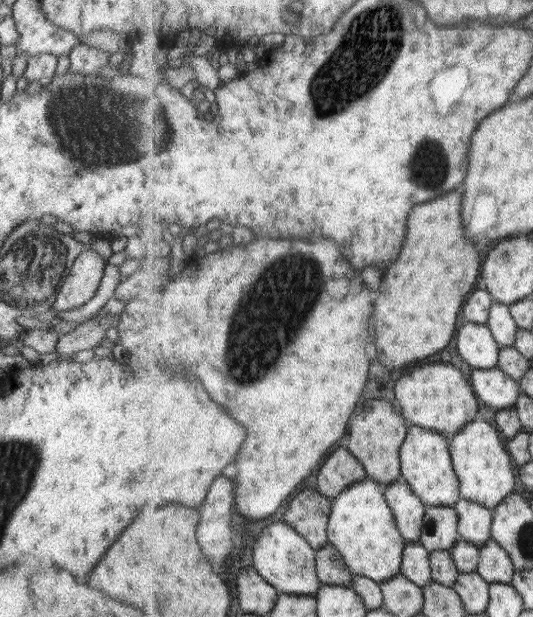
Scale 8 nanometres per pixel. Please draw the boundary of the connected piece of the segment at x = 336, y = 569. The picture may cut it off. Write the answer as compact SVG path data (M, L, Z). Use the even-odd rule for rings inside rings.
M330 543L324 549L319 550L319 574L325 584L346 585L352 587L355 573L348 565L344 554Z

